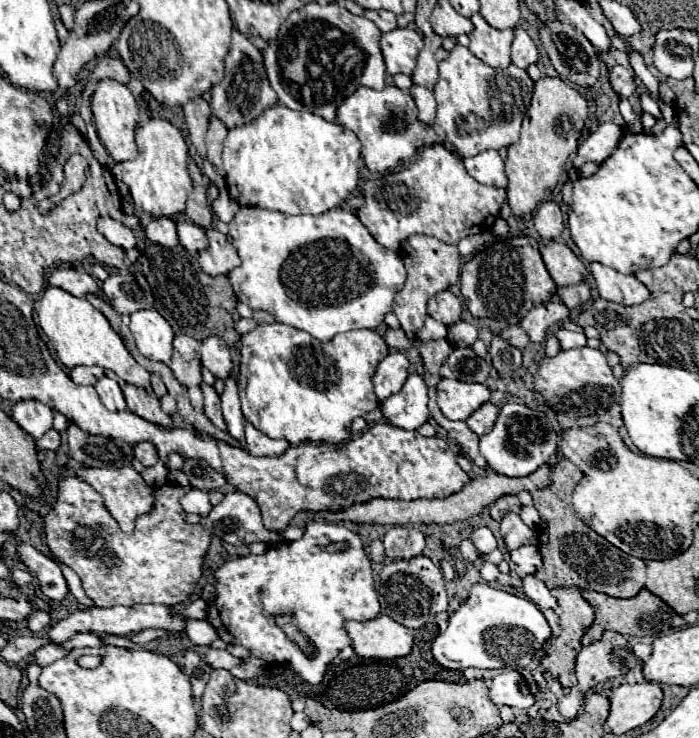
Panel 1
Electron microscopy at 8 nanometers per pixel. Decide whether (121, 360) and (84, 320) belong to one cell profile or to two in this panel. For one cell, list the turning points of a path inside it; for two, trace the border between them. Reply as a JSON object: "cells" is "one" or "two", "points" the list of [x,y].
{"cells":"one","points":[[103,341]]}

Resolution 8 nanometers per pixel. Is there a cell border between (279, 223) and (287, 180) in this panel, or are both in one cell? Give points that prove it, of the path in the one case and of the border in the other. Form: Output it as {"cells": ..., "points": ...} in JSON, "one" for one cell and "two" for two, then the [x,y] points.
{"cells":"two","points":[[240,207],[261,207],[270,211],[279,211],[286,215],[321,215],[328,211],[328,209],[344,205]]}

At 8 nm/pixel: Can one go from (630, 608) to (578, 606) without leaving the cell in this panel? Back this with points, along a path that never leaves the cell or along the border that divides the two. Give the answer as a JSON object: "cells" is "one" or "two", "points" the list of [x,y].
{"cells":"two","points":[[581,590],[584,599],[592,605],[595,611],[594,622],[582,637],[581,642],[583,646]]}

